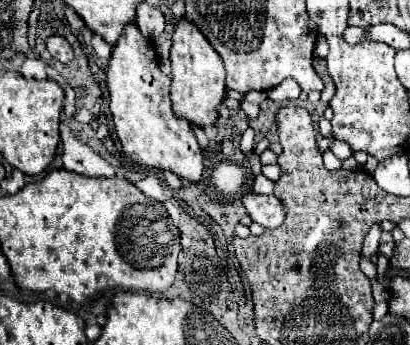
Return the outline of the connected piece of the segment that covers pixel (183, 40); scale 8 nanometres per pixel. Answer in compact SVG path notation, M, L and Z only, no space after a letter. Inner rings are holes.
M185 16L175 24L173 44L171 44L171 102L177 118L185 118L191 124L207 126L217 122L217 106L225 96L225 68L221 56L217 56L215 48L201 36L201 30L191 24Z

